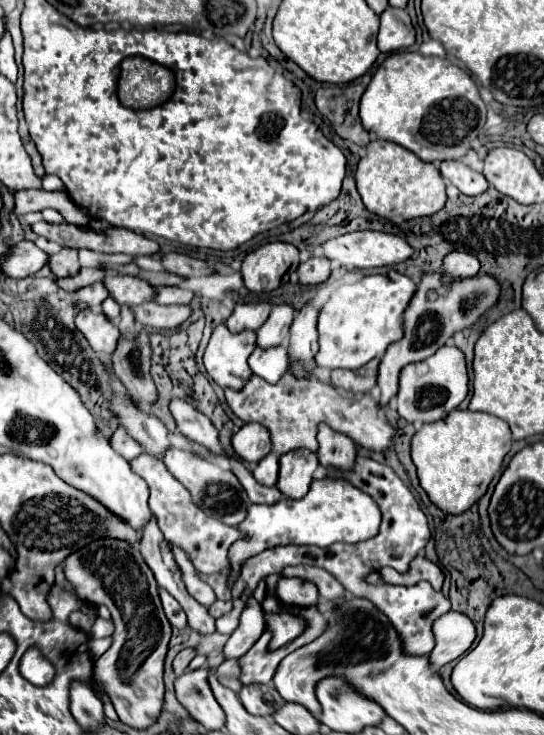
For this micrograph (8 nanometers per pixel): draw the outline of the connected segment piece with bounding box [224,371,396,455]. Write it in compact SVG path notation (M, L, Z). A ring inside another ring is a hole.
M288 371L274 385L252 375L242 391L234 391L228 387L224 389L224 395L234 415L238 415L244 423L260 423L270 431L272 445L278 455L300 447L318 451L316 435L320 423L326 423L332 431L348 435L356 445L374 453L388 451L396 437L394 427L380 413L378 403L372 399L372 395L364 395L362 399L344 397L332 385L322 383L314 373L310 373L308 377L296 377L292 371Z

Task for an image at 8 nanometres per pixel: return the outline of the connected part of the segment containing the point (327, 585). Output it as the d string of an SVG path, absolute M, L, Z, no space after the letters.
M310 565L288 567L282 571L282 577L310 579L310 583L314 583L320 595L326 599L338 599L340 595L344 595L344 587L338 583L338 579L334 579L334 575L330 575L326 569L320 569L320 567L310 567Z

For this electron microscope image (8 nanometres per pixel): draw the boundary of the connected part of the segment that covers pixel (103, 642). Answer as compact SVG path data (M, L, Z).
M106 637L106 639L92 639L92 643L90 643L90 653L92 653L92 657L98 659L98 657L110 647L110 643L112 643L112 637Z

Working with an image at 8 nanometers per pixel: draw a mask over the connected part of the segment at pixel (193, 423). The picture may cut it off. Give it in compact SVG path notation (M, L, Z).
M178 397L170 399L168 409L174 417L178 431L184 437L204 445L212 455L224 453L222 443L218 439L218 429L212 425L212 421L204 413L200 413L196 407L192 407L186 399L178 399Z

